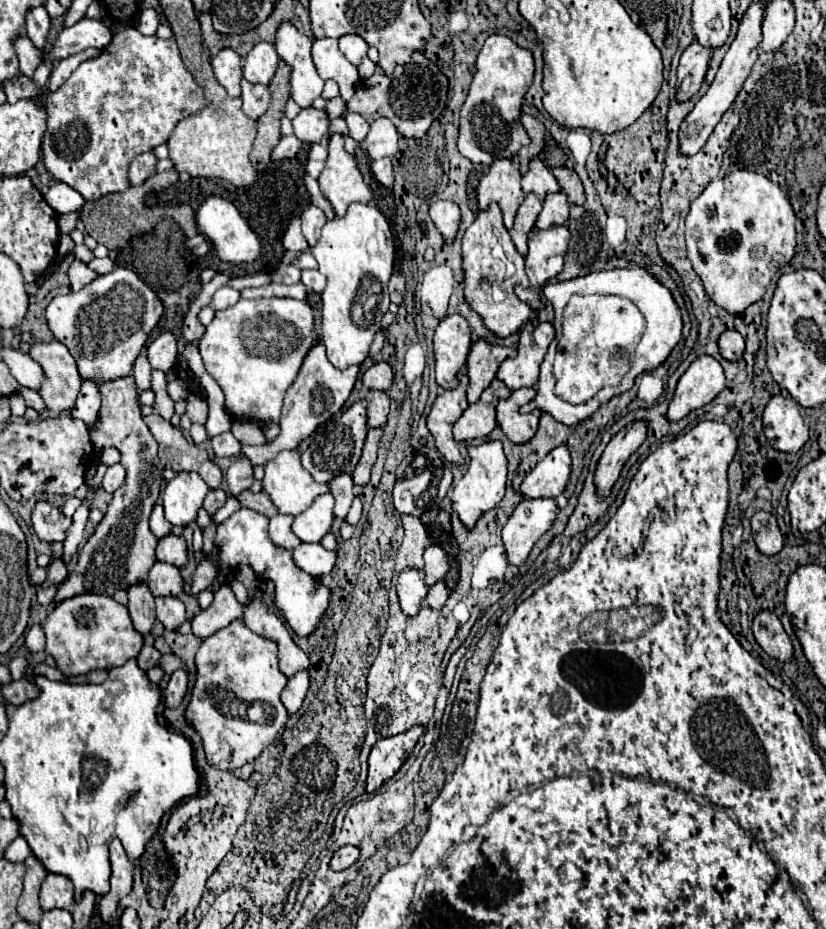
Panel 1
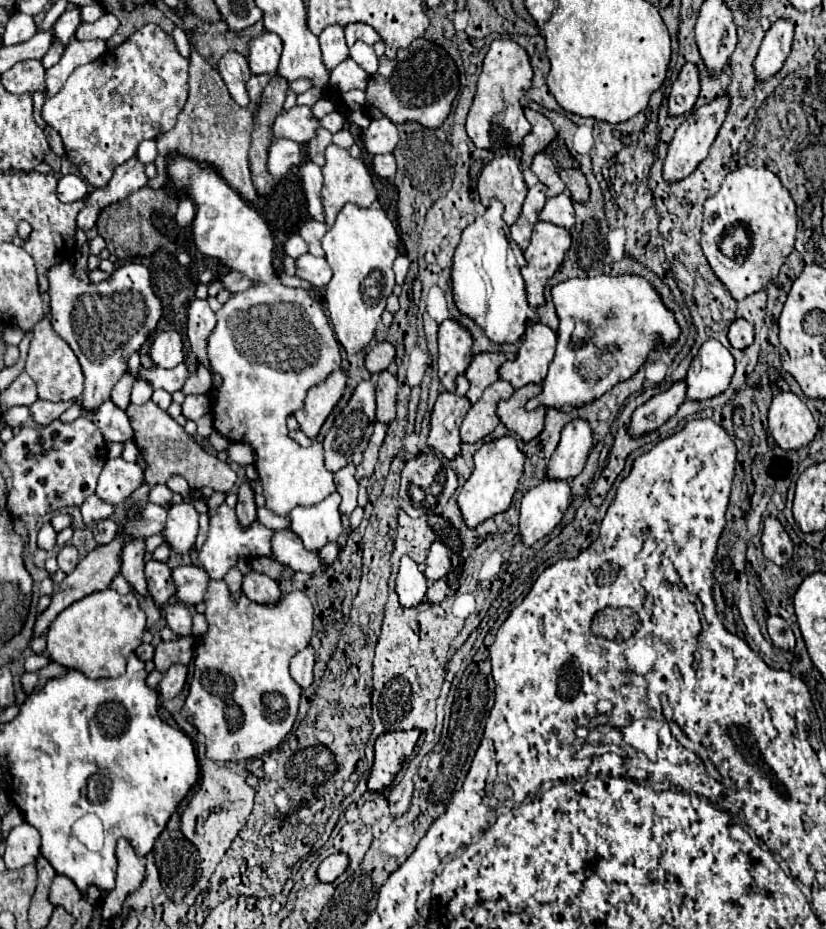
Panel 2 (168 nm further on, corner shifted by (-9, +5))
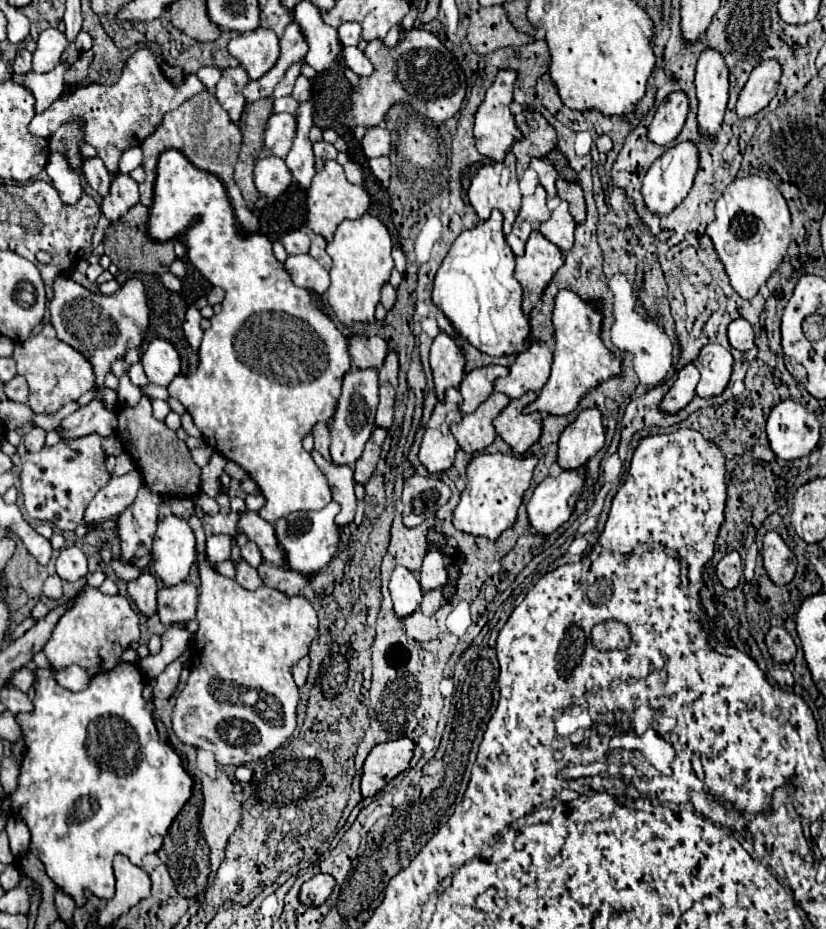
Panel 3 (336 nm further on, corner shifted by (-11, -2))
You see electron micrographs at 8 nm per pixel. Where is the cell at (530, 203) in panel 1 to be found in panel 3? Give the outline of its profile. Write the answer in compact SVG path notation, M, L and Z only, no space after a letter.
M538 187L534 195L522 197L522 209L516 217L512 233L506 237L514 255L524 255L524 245L532 231L536 231L544 221L550 219L550 209L546 205L546 191Z

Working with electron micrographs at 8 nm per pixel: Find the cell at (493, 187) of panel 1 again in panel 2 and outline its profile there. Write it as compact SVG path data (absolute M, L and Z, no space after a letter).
M518 156L494 158L480 170L478 176L480 202L488 206L492 198L498 198L506 206L502 218L508 226L512 226L520 216L522 202L528 192L528 186L522 180L522 172L518 164L520 164Z

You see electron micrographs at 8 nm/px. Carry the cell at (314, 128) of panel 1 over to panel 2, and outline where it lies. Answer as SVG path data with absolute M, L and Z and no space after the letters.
M294 106L290 110L284 110L278 114L272 126L272 136L288 138L298 144L308 144L308 140L316 134L316 128L320 122L312 116L308 106Z

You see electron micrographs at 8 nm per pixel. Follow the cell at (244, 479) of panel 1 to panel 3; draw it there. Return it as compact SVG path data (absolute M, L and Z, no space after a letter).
M236 533L236 543L238 543L238 547L240 547L240 553L242 553L242 557L244 557L244 561L246 563L250 563L252 567L258 567L264 559L262 559L262 555L260 555L260 549L258 549L258 545L254 543L254 541L250 541L248 537L246 537L246 533Z

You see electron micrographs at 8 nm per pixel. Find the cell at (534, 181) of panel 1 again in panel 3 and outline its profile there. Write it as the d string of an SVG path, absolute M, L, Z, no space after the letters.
M532 159L530 167L538 173L538 179L540 179L542 187L546 189L548 199L554 199L556 197L556 185L554 183L556 183L556 177L558 177L556 169L546 159Z

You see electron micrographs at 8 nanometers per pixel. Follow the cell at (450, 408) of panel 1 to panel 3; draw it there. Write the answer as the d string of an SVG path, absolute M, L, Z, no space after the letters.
M446 403L436 405L424 431L424 439L418 453L420 461L428 467L430 473L446 471L454 463L458 441L454 439L450 425L458 419L460 415L450 407L446 407Z

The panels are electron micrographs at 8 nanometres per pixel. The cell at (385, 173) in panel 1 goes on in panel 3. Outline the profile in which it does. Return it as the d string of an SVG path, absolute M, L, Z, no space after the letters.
M378 157L378 159L370 159L370 169L372 173L380 179L380 181L388 181L390 179L390 159L388 157Z

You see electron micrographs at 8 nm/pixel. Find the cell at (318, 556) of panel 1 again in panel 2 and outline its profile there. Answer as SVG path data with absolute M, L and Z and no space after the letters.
M274 530L272 534L272 558L294 572L306 572L316 574L322 564L318 558L318 552L308 552L302 546L302 540L294 536L290 530Z

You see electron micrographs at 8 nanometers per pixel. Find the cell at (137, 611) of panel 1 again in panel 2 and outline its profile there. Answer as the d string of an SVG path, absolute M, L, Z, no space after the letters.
M132 538L122 548L122 568L120 574L128 580L130 586L138 590L138 594L148 596L146 590L146 578L144 578L144 538Z

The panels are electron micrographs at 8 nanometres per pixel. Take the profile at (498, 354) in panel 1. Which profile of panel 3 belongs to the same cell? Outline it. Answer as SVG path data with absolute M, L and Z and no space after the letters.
M486 365L486 367L478 367L470 373L466 373L466 377L460 385L460 393L464 397L464 403L460 405L460 411L462 413L472 413L474 409L478 409L478 405L484 403L492 395L494 381L500 375L508 375L508 367Z

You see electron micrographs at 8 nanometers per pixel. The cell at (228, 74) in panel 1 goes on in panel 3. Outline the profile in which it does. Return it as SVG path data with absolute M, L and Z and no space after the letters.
M232 67L232 69L222 71L222 79L216 85L216 97L220 99L220 105L228 111L234 123L240 121L240 115L246 107L242 89L246 87L248 81L250 81L248 73L242 67Z

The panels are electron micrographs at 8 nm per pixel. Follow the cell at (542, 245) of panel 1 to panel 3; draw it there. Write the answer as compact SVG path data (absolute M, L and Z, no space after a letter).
M532 231L526 243L526 253L516 259L514 269L514 275L524 289L522 311L526 315L530 315L530 311L536 307L550 279L562 265L564 265L562 249L548 241L542 233Z

